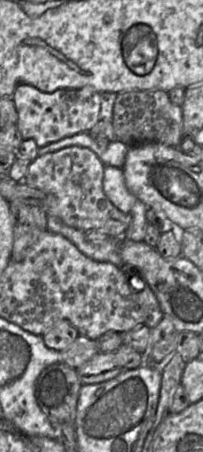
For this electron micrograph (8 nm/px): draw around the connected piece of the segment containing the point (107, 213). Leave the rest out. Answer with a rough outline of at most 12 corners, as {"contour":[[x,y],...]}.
{"contour":[[71,146],[31,161],[43,210],[123,238],[132,219],[104,194],[104,166]]}

